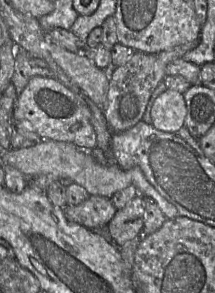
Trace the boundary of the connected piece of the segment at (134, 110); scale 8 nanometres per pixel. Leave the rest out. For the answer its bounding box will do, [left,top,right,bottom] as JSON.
[102,41,199,133]

